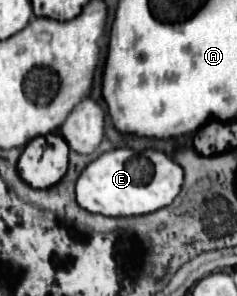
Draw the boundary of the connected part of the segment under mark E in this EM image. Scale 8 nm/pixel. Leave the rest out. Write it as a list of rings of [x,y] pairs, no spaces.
[[[112,149],[92,161],[76,181],[76,201],[90,213],[108,217],[130,217],[146,215],[170,205],[182,187],[184,171],[178,163],[166,157],[162,151],[134,151],[134,149]]]

